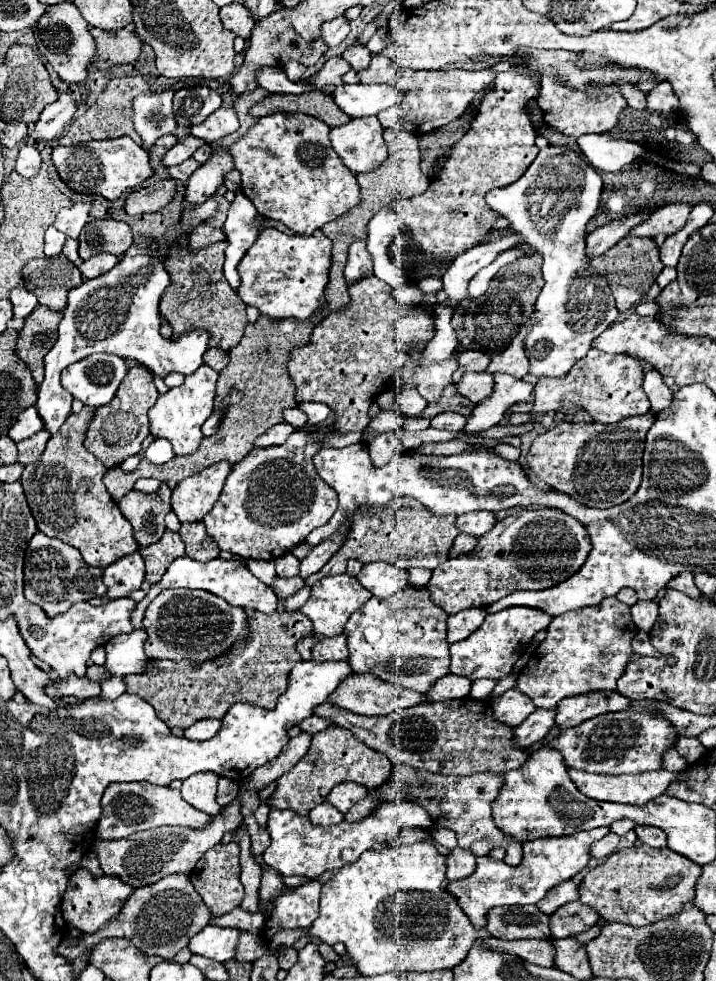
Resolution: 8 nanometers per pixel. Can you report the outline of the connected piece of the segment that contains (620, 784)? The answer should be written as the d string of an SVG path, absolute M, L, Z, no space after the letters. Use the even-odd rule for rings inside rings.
M688 767L680 773L674 771L656 771L656 773L642 773L642 775L592 775L570 769L570 779L590 799L596 801L616 801L616 803L634 803L644 805L646 801L662 795L670 781L686 777Z

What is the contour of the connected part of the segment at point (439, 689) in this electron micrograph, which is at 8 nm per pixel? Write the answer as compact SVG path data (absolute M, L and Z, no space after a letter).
M448 673L446 677L440 677L432 687L430 693L426 693L426 701L446 701L446 699L460 699L470 693L472 681L466 677L458 677Z

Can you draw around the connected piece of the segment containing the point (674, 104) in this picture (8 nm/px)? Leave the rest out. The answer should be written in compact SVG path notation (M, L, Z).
M668 83L658 85L646 95L646 109L656 113L672 113L678 111L678 99Z

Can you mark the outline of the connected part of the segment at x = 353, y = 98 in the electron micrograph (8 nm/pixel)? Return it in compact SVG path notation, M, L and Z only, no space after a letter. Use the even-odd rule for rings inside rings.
M338 85L334 89L334 101L336 105L348 113L350 117L368 117L378 115L384 109L390 109L398 101L402 101L400 89L394 89L392 85Z

